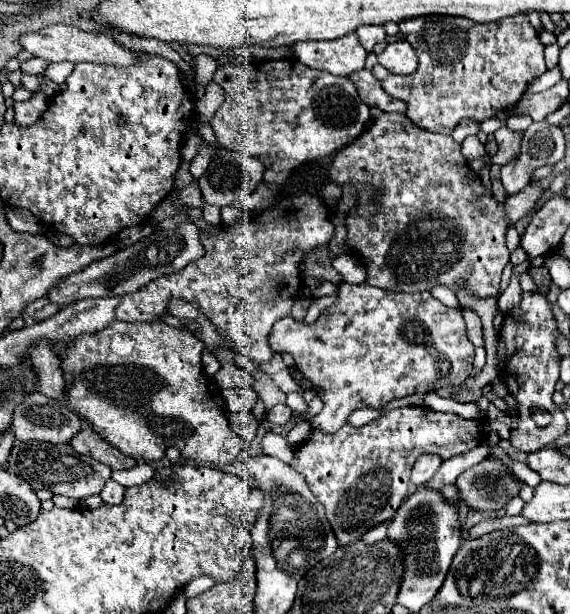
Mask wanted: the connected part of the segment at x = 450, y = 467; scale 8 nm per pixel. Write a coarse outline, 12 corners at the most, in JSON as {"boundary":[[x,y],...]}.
{"boundary":[[490,447],[484,451],[468,451],[456,459],[442,463],[434,479],[424,487],[440,491],[444,485],[454,483],[464,469],[486,459]]}

